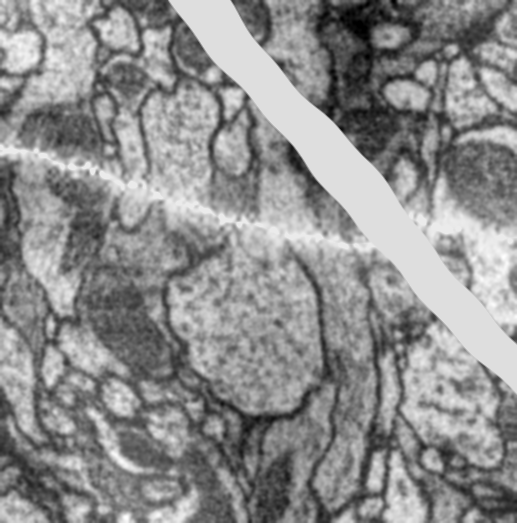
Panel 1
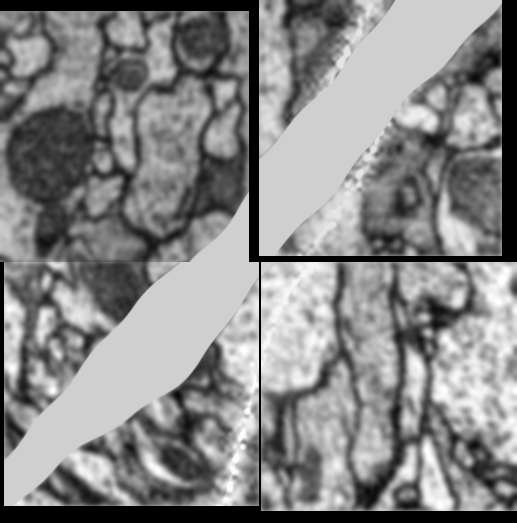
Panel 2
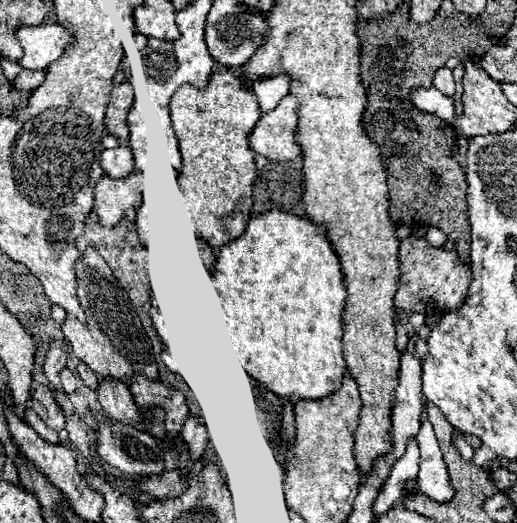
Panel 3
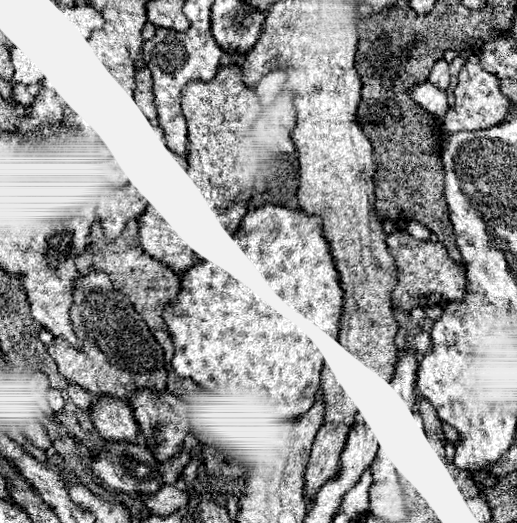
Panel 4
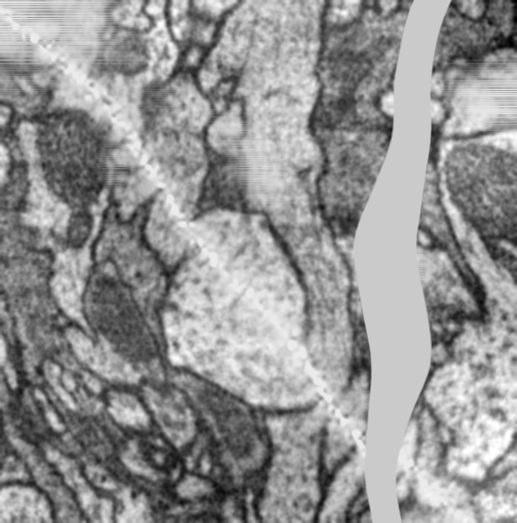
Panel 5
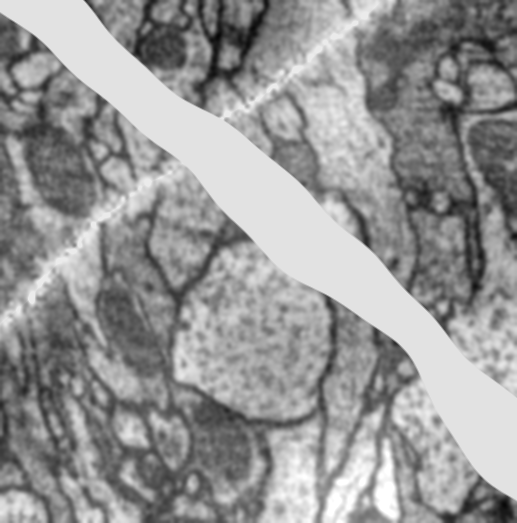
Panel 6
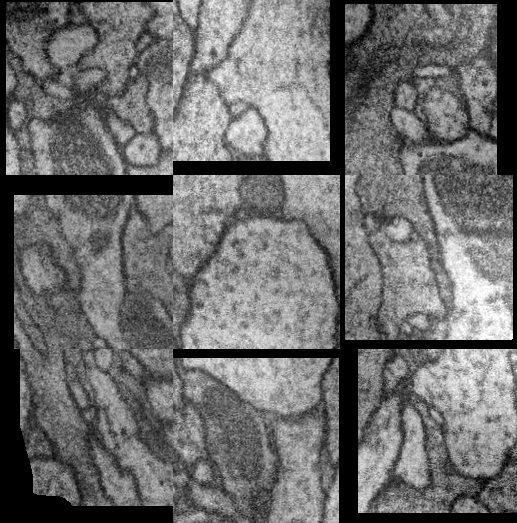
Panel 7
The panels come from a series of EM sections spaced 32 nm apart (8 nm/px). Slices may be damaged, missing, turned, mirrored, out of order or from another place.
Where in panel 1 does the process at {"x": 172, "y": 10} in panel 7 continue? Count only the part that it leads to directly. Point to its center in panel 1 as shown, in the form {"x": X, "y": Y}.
{"x": 118, "y": 30}

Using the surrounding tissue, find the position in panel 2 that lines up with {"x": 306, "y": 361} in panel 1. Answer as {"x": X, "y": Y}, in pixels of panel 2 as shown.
{"x": 318, "y": 331}

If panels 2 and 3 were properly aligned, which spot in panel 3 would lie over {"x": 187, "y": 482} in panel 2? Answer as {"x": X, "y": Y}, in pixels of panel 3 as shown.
{"x": 138, "y": 465}

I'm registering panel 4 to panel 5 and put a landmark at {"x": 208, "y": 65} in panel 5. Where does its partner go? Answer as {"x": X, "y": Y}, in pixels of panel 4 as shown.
{"x": 251, "y": 62}

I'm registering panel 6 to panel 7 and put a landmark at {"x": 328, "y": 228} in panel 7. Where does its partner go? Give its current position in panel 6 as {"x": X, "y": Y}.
{"x": 367, "y": 194}

